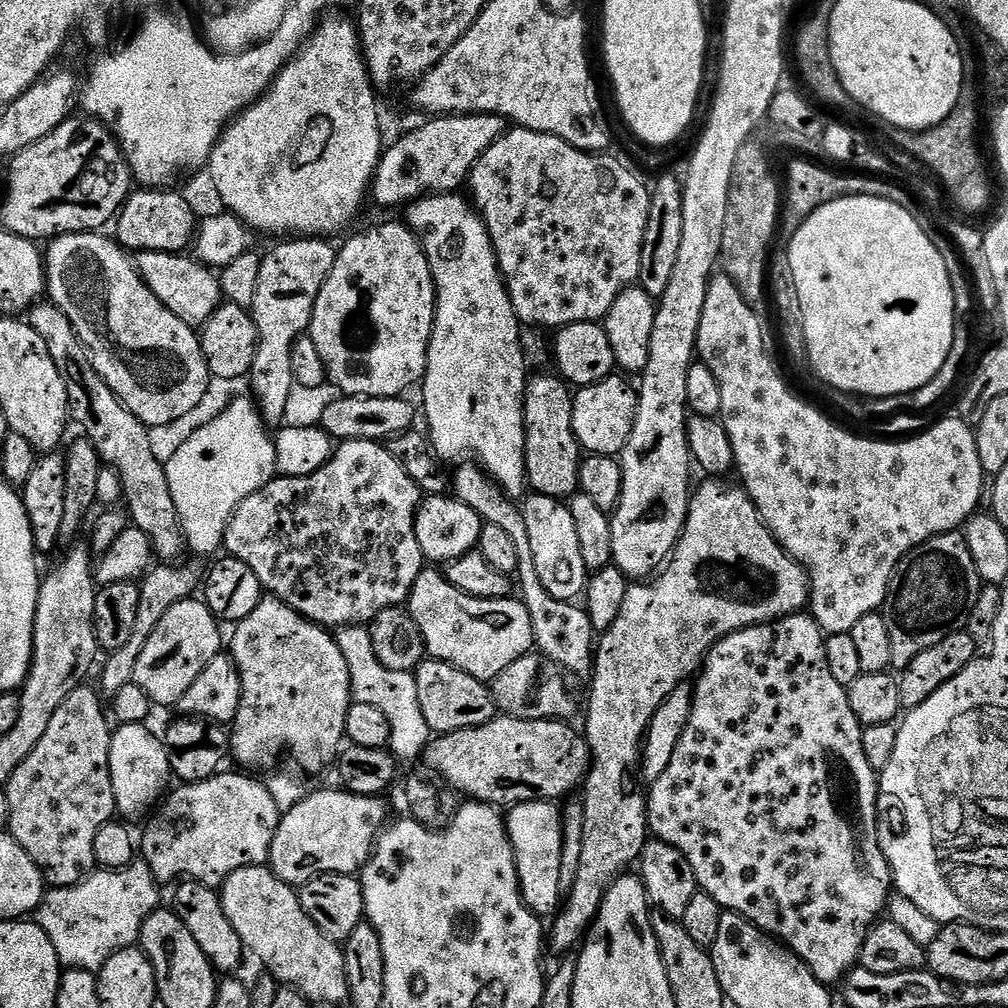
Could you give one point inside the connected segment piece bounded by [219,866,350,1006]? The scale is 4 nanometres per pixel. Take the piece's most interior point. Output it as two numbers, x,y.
266,911

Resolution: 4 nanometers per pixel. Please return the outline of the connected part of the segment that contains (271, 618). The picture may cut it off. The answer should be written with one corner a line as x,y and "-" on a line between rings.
268,594
261,599
258,606
254,606
254,610
245,620
239,621
235,625
236,633
232,636
232,649
230,655
232,661
238,666
240,677
242,678
243,692
240,693
240,709
236,715
236,719
230,725
230,735
232,738
232,759
241,769
256,770
252,768
268,768
273,769
276,765
276,759
280,756
283,748
288,748
288,752
305,768
303,771
320,772
323,768
328,768
337,763
338,757
342,752
342,745
345,743
346,737
346,714
353,704
352,699
352,679
350,678
350,666
346,662
346,658
342,654
342,650
338,646
335,635
329,629
314,623
313,620
307,618
301,613
296,612
286,602
282,602
278,597

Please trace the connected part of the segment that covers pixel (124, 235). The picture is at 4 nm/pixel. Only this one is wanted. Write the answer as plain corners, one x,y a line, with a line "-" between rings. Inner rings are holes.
144,188
131,193
114,220
115,239
121,248
138,252
178,252
193,243
198,231
198,219
192,204
172,190
-
140,191
140,192
138,192

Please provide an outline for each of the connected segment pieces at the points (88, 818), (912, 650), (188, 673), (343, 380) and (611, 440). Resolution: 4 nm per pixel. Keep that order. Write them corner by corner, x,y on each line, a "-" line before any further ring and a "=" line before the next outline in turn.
81,686
75,688
70,694
70,698
66,698
66,702
62,702
62,706
58,706
54,718
50,718
50,726
46,729
46,734
42,734
42,742
38,742
38,746
34,746
30,758
26,758
26,762
22,762
22,766
18,766
18,770
8,780
6,785
6,791
10,798
10,808
12,810
12,814
6,825
7,831
23,846
26,854
30,854
32,861
44,873
47,883
57,888
74,886
78,882
86,879
87,876
92,875
94,869
97,867
94,844
95,839
98,838
98,830
102,830
102,826
117,815
114,786
111,780
111,742
114,732
111,727
108,729
109,717
106,715
106,712
106,717
104,717
104,712
100,709
100,700
102,701
101,693
95,687
93,687
94,689
88,687
=
959,531
947,532
941,536
932,536
924,544
919,544
913,552
907,552
898,562
888,587
888,597
884,599
882,615
890,630
890,658
892,668
903,670
930,646
942,642
955,632
965,631
968,627
970,610
978,602
982,581
971,558
965,537
=
200,598
180,600
166,614
162,614
162,622
154,626
146,646
142,646
142,654
134,666
133,681
146,690
153,705
179,705
180,699
194,686
194,678
206,670
206,666
215,657
221,655
220,648
221,621
209,610
=
405,223
382,224
370,228
352,237
336,253
334,270
326,278
322,290
318,294
318,302
314,302
314,314
312,315
311,338
321,354
325,364
327,379
336,383
339,390
346,396
399,396
405,395
407,388
412,388
424,379
424,371
428,365
428,347
432,341
432,327
436,321
436,283
430,270
430,262
426,258
424,247
421,245
419,236
=
613,374
608,379
581,388
575,393
572,401
572,425
574,426
576,441
580,443
581,449
585,453
594,456
619,457
627,444
627,439
630,438
635,422
637,389
633,385
628,385
626,381
619,380
618,376

